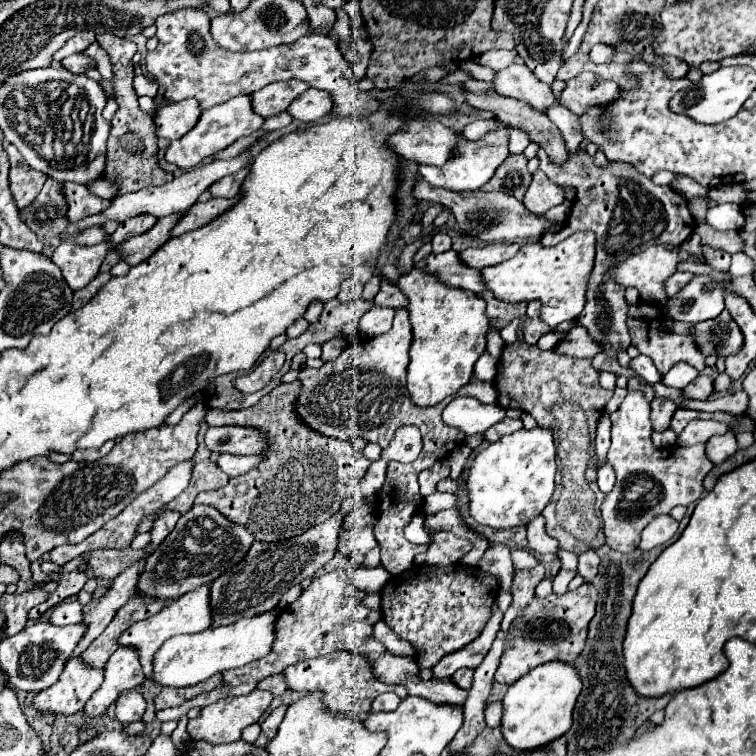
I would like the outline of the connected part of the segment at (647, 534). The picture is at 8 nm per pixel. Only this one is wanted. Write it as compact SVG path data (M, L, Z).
M666 514L666 516L656 516L642 532L642 542L640 542L640 548L642 550L652 550L654 546L658 544L664 544L668 542L678 530L678 522Z

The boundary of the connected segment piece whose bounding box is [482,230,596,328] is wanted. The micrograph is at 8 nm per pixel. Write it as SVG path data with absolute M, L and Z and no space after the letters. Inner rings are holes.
M576 232L564 242L546 248L540 242L530 242L524 246L518 256L488 266L482 270L486 286L494 292L496 298L504 302L530 302L534 298L542 300L542 320L548 326L556 326L560 322L574 322L582 308L584 296L590 280L590 272L594 268L596 258L596 236L594 232Z

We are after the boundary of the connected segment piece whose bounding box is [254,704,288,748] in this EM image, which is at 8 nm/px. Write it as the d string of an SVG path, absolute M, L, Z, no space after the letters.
M282 704L282 706L278 706L276 710L272 710L272 712L268 714L268 718L260 724L260 726L262 726L262 732L260 732L258 740L254 742L256 746L262 746L262 748L264 748L264 746L276 736L276 730L278 730L278 726L280 726L280 722L282 722L286 710L288 710L288 706Z

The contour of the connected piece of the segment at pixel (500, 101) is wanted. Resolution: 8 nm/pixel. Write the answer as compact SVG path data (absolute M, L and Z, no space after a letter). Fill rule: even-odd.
M468 92L466 94L468 102L474 108L480 110L490 110L496 114L498 120L506 120L508 124L514 124L518 128L524 128L530 132L532 142L538 142L546 154L550 156L552 162L562 164L568 156L566 144L558 128L550 122L550 118L538 110L534 110L530 104L514 100L514 98L504 98L504 96L478 96Z

